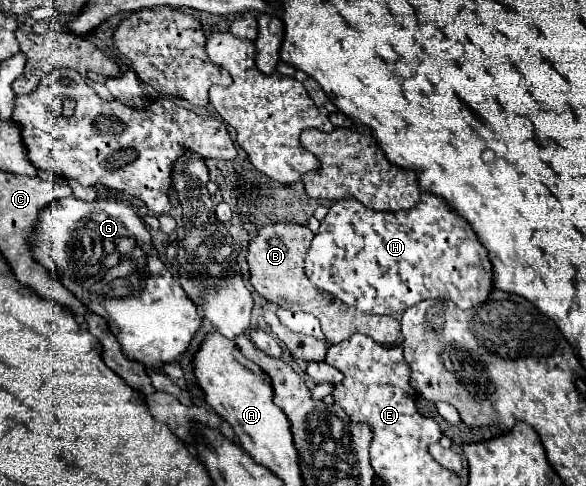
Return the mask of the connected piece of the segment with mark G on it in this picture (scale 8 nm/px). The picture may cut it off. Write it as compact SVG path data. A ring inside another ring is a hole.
M73 195L61 201L53 201L41 211L35 231L31 233L31 243L45 243L49 247L59 281L81 303L85 303L87 309L107 319L109 329L115 333L123 347L123 353L129 359L151 367L175 363L187 349L195 331L201 327L201 317L195 303L183 293L183 287L165 269L159 257L151 253L157 251L151 243L151 235L129 205L101 199L81 201Z

